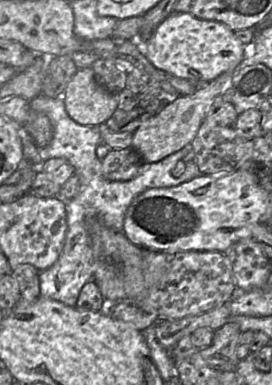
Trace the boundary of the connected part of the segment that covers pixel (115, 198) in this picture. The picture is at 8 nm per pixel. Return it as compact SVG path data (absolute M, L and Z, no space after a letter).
M41 93L30 100L29 103L32 110L43 113L49 118L53 126L53 137L48 146L42 149L38 149L28 132L24 128L20 127L19 136L21 137L22 142L23 159L29 165L40 166L42 162L50 158L65 158L75 168L75 173L79 177L80 181L80 189L77 195L69 201L66 201L67 232L61 254L51 267L40 271L40 296L46 299L52 299L62 302L70 307L76 307L76 303L83 286L88 281L94 278L94 273L96 270L96 264L91 246L91 239L88 232L90 223L92 221L99 221L104 226L112 230L123 231L124 219L127 209L138 195L150 188L166 188L177 186L183 182L189 181L197 176L202 175L202 173L195 161L190 160L189 162L187 162L186 171L180 177L176 178L172 175L172 170L175 167L176 163L179 160L184 159L190 151L193 151L192 145L189 144L162 159L161 161L152 163L144 162L141 167L141 172L131 180L108 180L102 174L101 159L99 159L96 155L97 146L100 144L100 142L102 142L98 126L84 126L75 122L66 111L63 98L51 98Z

